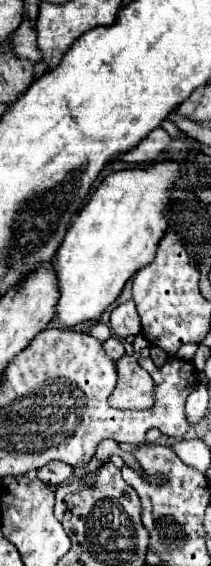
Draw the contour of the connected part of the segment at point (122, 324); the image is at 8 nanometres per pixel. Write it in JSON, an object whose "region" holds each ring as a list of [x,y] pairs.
{"region":[[[127,300],[113,308],[111,312],[111,330],[119,338],[127,338],[129,334],[139,334],[141,324],[139,324],[139,314],[135,308],[133,300]]]}

